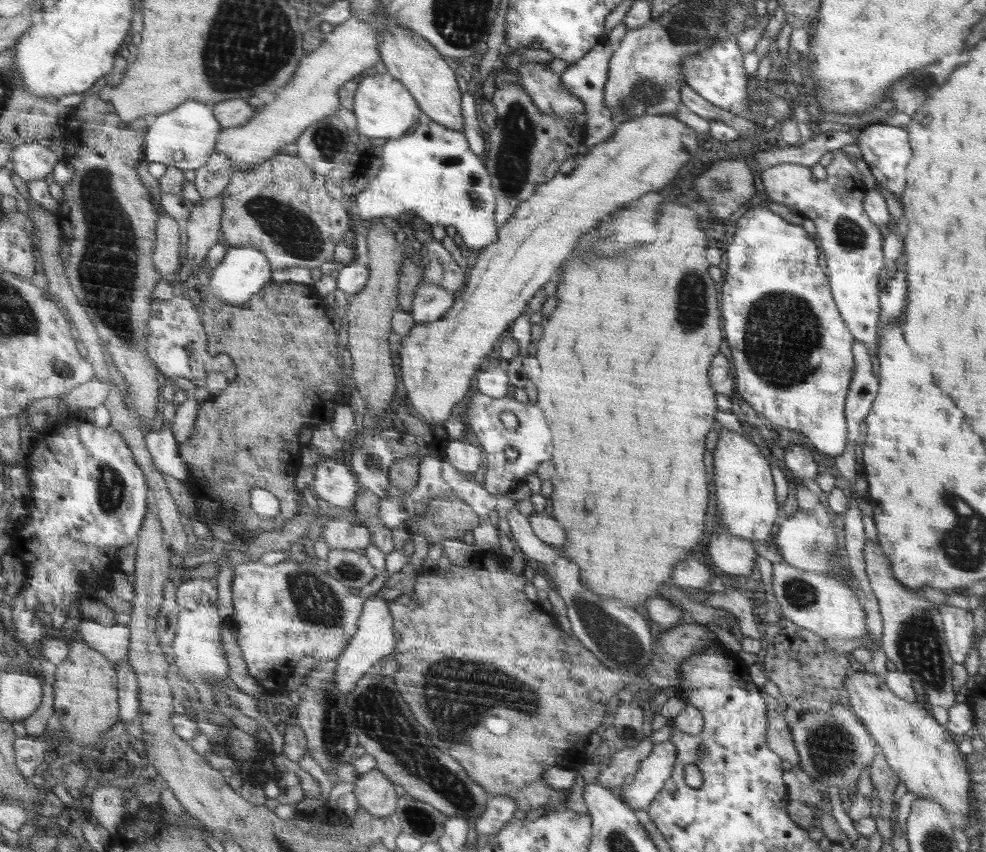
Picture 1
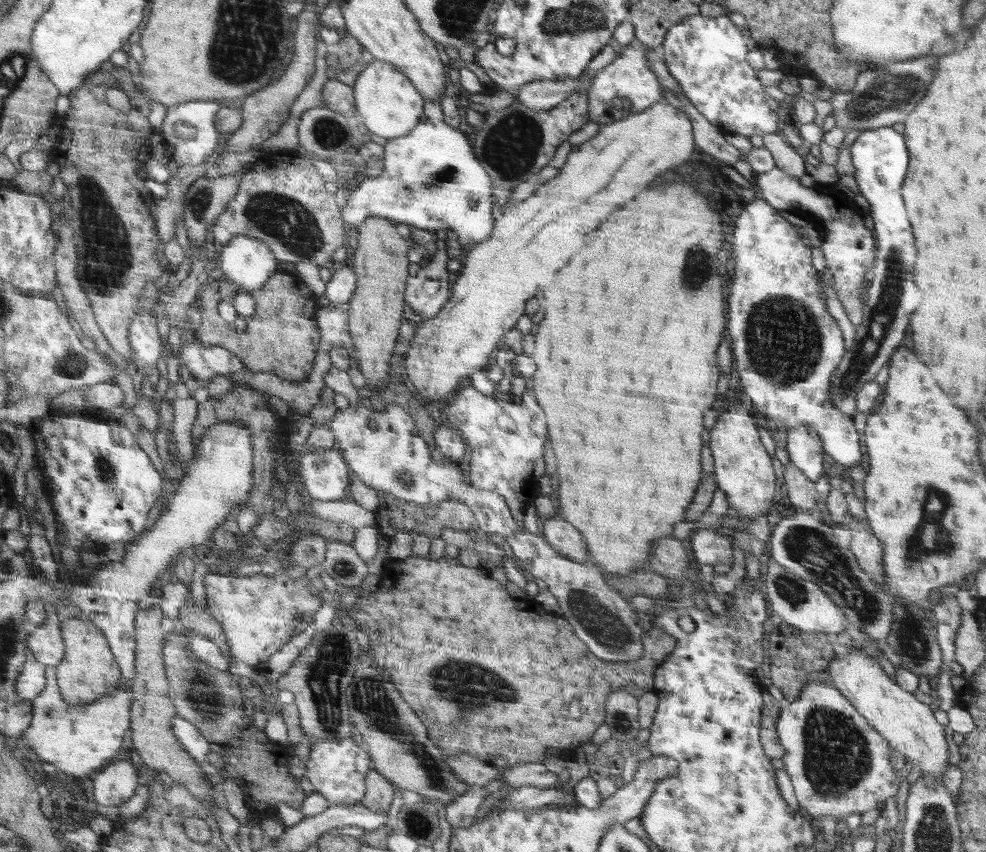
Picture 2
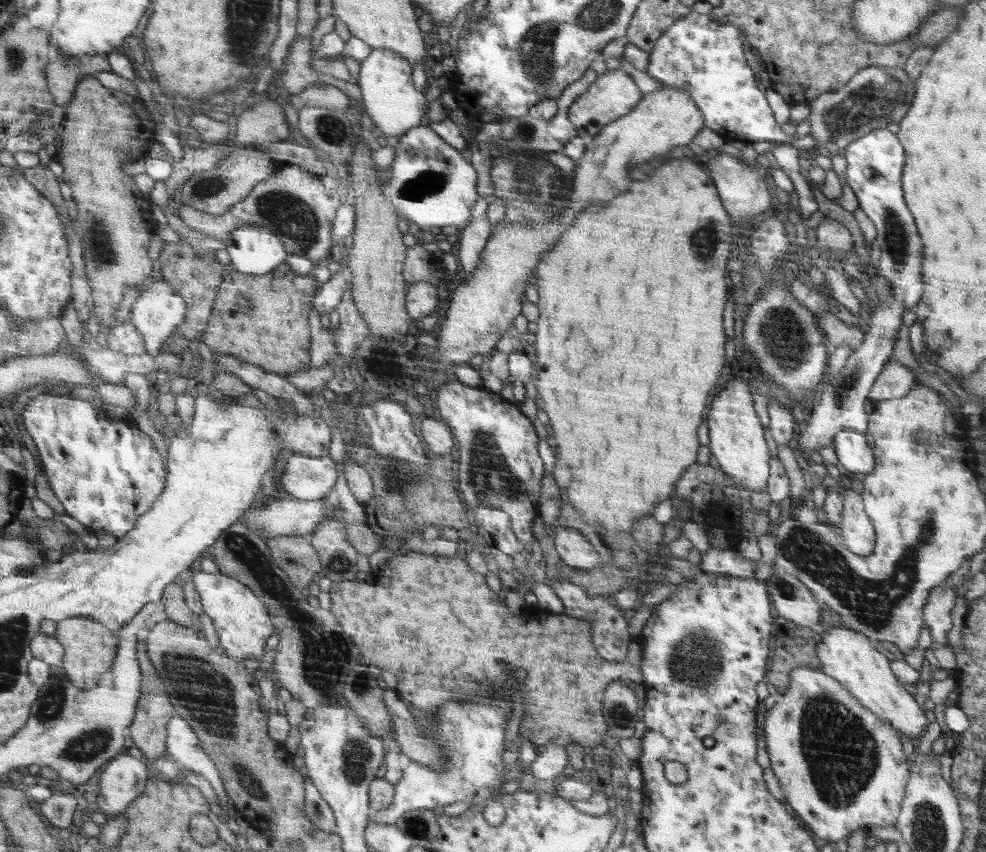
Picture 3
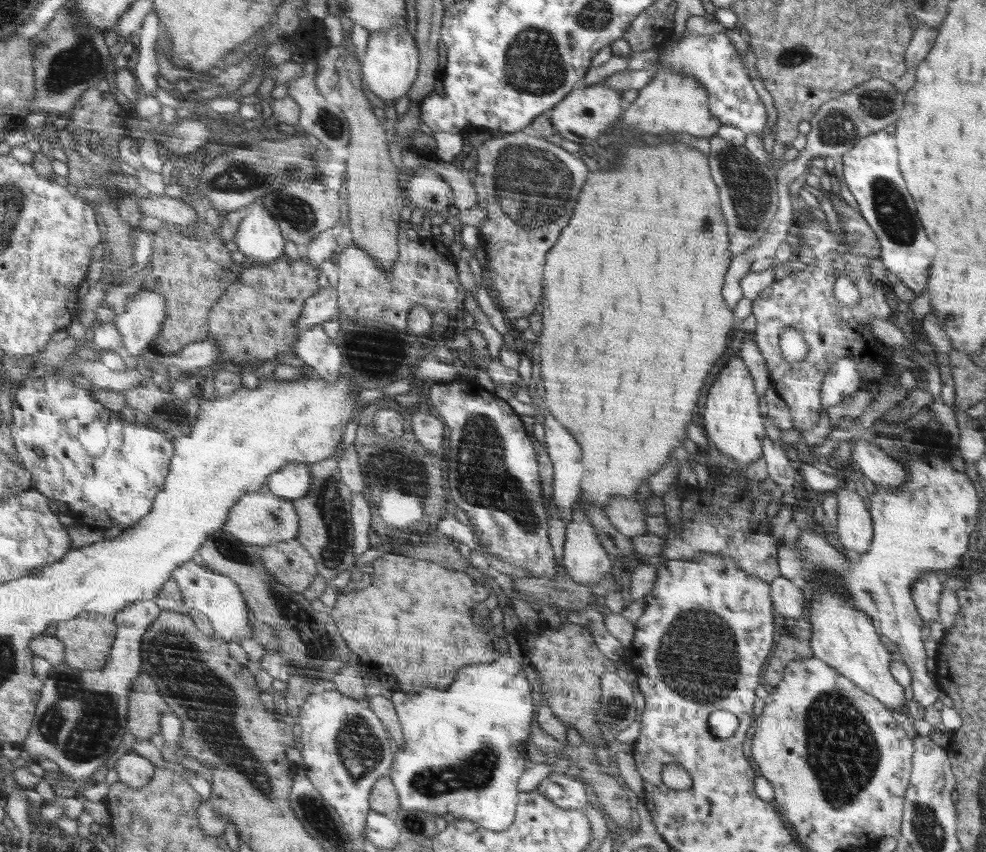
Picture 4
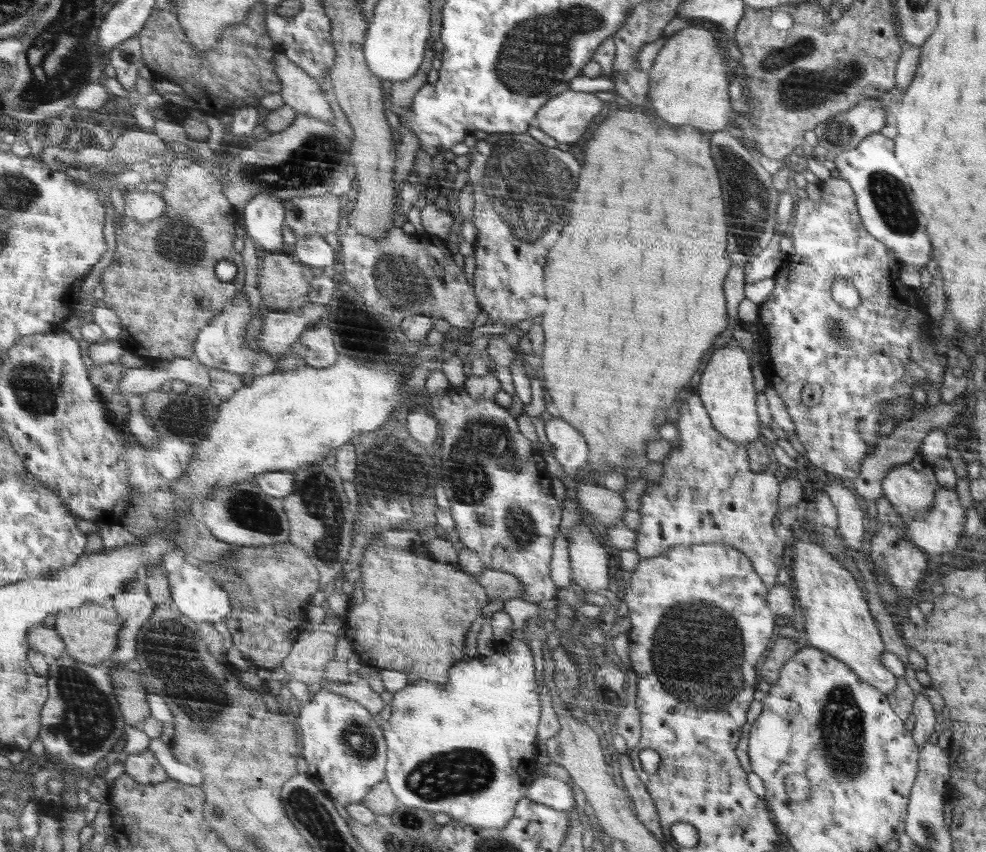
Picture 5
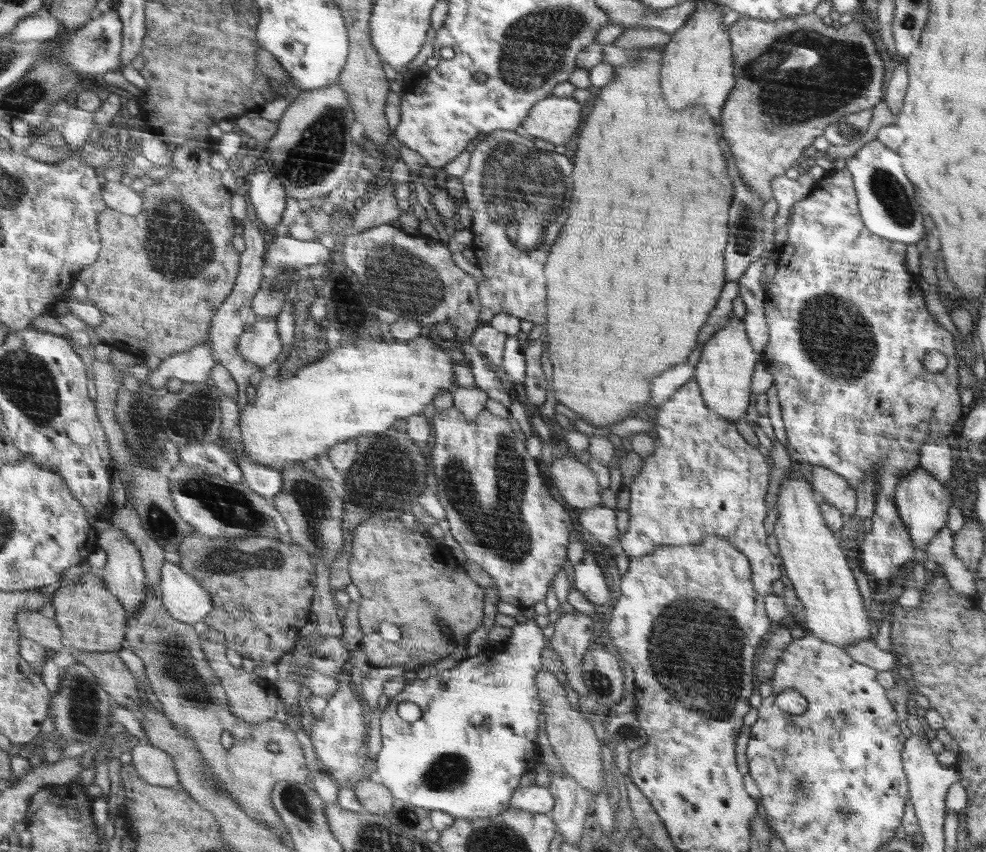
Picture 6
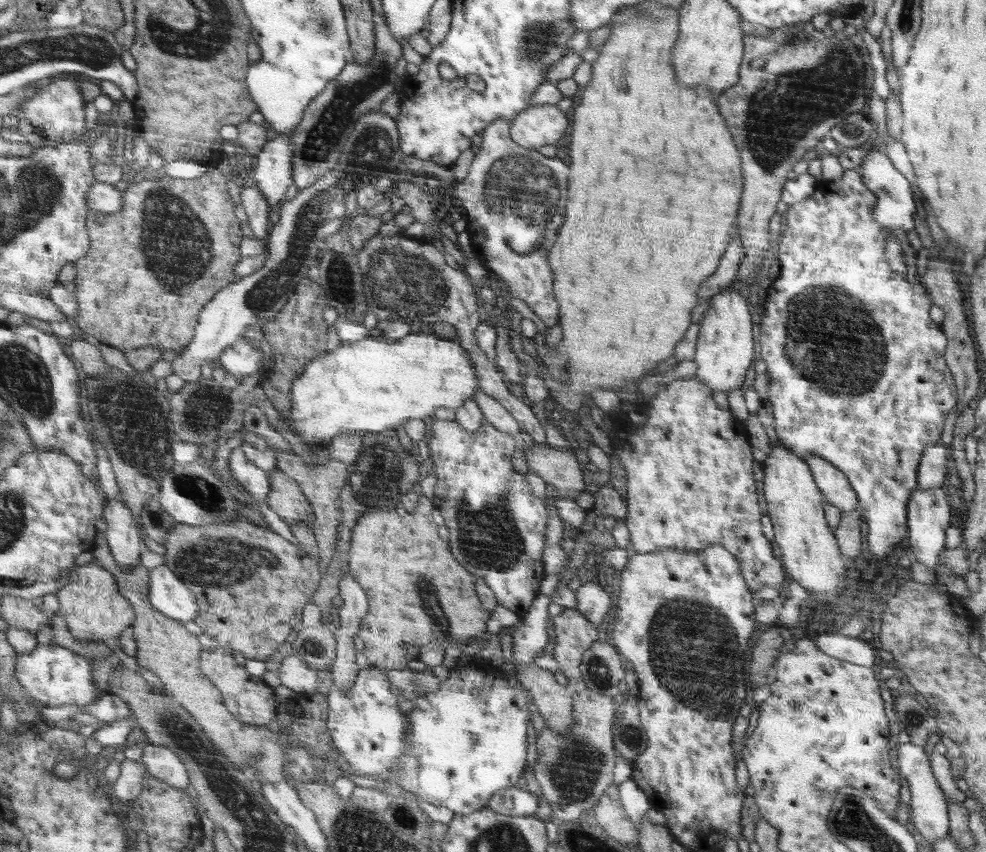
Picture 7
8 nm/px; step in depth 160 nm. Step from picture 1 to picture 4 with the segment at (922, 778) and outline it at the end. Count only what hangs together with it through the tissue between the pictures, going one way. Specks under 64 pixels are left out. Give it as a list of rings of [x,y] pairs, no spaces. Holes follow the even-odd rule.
[[[820,582],[807,585],[813,593],[808,612],[812,621],[812,650],[814,655],[831,665],[845,677],[853,680],[864,692],[880,699],[892,712],[904,711],[904,688],[895,677],[890,676],[890,654],[880,642],[872,620],[858,612],[850,600],[834,588],[820,586]]]

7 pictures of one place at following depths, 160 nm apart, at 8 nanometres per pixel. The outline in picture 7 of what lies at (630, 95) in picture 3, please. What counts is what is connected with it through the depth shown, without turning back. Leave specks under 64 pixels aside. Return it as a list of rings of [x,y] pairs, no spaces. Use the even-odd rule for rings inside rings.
[[[556,104],[529,106],[511,121],[512,140],[524,148],[555,145],[568,130],[568,118]]]

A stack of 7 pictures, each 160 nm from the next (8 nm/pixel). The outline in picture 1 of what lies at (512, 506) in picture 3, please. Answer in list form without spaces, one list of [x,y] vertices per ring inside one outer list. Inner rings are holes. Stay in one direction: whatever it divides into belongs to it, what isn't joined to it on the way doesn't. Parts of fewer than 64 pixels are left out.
[[[476,392],[470,396],[466,408],[467,428],[470,428],[478,440],[478,447],[486,452],[486,474],[484,474],[483,488],[490,494],[505,495],[516,490],[518,484],[522,484],[530,472],[538,468],[540,462],[552,458],[552,436],[550,430],[542,418],[542,410],[528,401],[518,402],[514,398],[502,397],[492,398],[487,394]],[[502,412],[512,412],[518,419],[519,425],[516,429],[508,429],[502,423],[500,416]],[[506,448],[514,448],[518,456],[514,460],[508,460],[504,452]]]

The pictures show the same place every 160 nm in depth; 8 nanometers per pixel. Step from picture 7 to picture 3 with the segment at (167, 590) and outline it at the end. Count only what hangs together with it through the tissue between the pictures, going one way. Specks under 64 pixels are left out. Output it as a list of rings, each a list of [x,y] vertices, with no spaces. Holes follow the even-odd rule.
[[[204,571],[190,574],[192,582],[202,599],[203,612],[212,619],[219,646],[227,652],[232,659],[244,661],[246,658],[261,658],[266,638],[275,632],[274,622],[268,613],[266,605],[255,596],[254,590],[250,590],[242,581],[226,574],[212,574]]]

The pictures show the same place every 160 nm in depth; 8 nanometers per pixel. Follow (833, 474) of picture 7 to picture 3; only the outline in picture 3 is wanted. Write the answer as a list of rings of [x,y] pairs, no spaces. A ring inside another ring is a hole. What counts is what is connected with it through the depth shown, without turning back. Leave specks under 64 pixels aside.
[[[844,486],[842,491],[844,500],[842,509],[842,525],[839,537],[850,552],[858,556],[868,556],[875,550],[876,534],[872,528],[871,517],[864,512],[860,494],[856,494],[849,487]]]

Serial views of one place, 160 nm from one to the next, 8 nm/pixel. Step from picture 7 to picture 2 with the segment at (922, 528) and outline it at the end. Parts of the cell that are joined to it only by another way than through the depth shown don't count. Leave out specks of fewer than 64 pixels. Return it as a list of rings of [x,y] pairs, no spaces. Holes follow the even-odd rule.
[[[757,197],[750,204],[741,211],[737,218],[734,235],[730,237],[730,245],[728,247],[730,257],[735,261],[734,276],[731,277],[728,297],[728,332],[731,343],[731,349],[733,352],[733,360],[736,360],[736,370],[739,372],[739,378],[741,379],[741,386],[744,388],[746,396],[753,402],[754,410],[762,416],[772,421],[774,425],[778,426],[786,425],[792,429],[799,427],[800,425],[810,425],[816,429],[821,441],[823,442],[823,448],[826,450],[830,458],[841,465],[847,467],[854,466],[864,460],[864,455],[860,451],[860,436],[854,427],[853,417],[840,412],[835,404],[831,401],[831,374],[835,372],[836,367],[842,363],[844,352],[844,340],[842,340],[842,332],[840,328],[836,326],[836,320],[824,310],[824,293],[821,286],[816,280],[816,270],[810,266],[810,248],[806,244],[802,244],[800,236],[796,234],[796,228],[786,222],[786,219],[782,216],[778,216],[778,211],[772,208],[772,205],[768,204],[764,199],[758,199]]]

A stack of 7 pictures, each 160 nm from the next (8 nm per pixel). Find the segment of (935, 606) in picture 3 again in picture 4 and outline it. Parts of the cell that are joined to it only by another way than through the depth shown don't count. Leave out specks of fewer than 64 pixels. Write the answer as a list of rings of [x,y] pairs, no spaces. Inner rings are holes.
[[[927,572],[922,575],[915,583],[911,584],[912,601],[919,609],[920,616],[926,623],[930,624],[933,620],[940,619],[938,602],[942,595],[943,580],[935,572]]]

